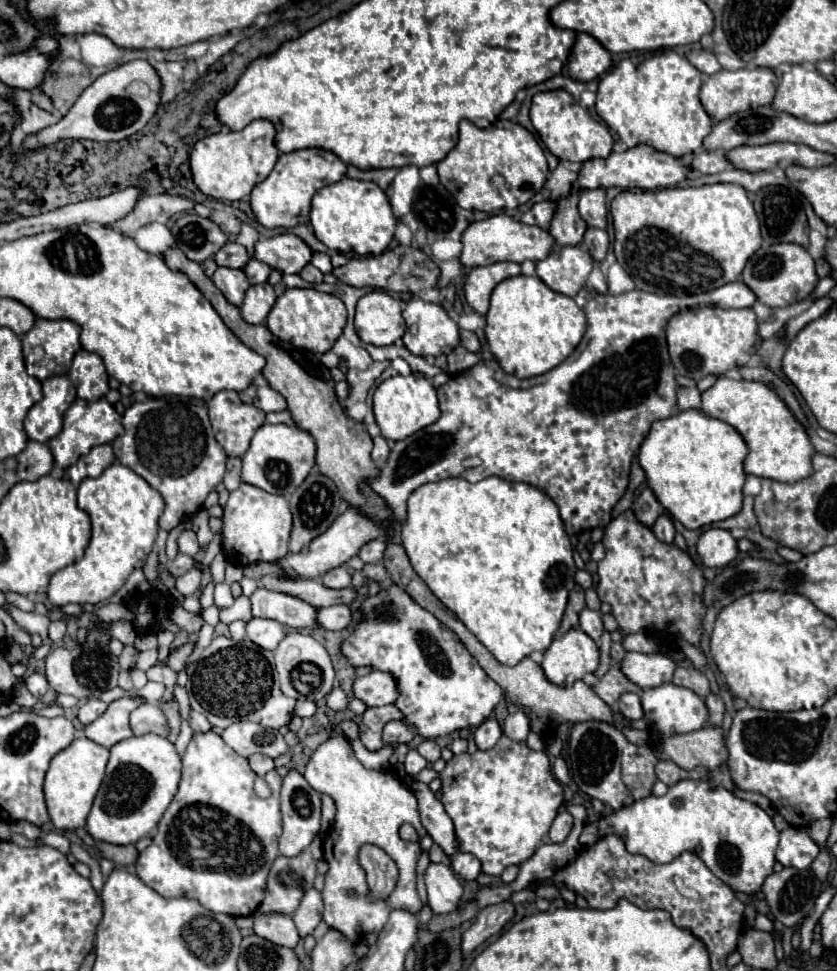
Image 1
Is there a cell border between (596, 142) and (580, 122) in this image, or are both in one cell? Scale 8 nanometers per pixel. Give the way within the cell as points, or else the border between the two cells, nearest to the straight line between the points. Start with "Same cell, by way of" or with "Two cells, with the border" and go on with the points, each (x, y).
Same cell, by way of (585, 136)

